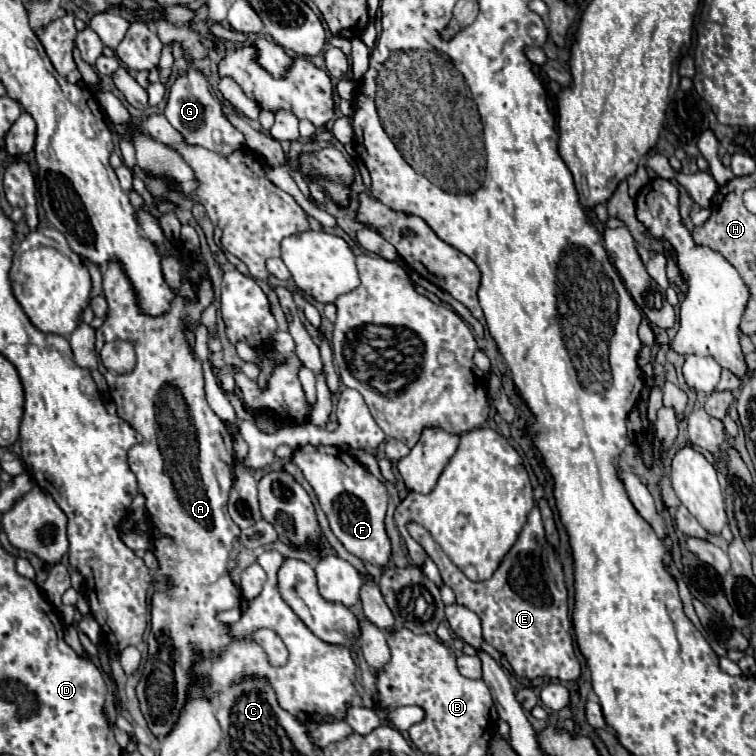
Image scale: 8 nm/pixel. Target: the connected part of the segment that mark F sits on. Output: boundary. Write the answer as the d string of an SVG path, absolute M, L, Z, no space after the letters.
M302 446L294 452L292 462L302 470L324 510L334 536L344 548L364 564L386 566L390 562L390 538L384 530L388 490L382 480L374 478L352 454L342 454L336 446Z

